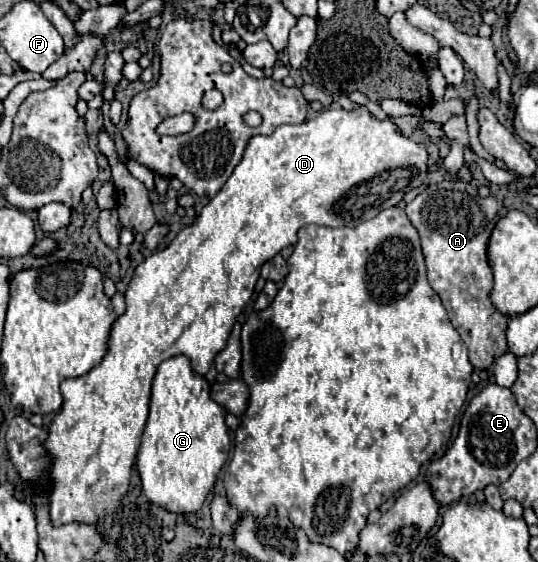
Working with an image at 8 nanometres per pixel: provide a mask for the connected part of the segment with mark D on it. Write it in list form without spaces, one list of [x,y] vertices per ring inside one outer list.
[[[365,105],[353,111],[329,107],[301,125],[281,125],[269,137],[255,135],[229,181],[203,207],[195,223],[185,227],[169,247],[151,253],[137,265],[125,293],[125,315],[117,317],[111,327],[109,351],[103,361],[87,375],[61,383],[63,407],[51,423],[45,441],[45,447],[53,455],[53,469],[49,473],[53,485],[49,505],[53,525],[71,521],[95,523],[103,515],[113,513],[127,493],[149,413],[151,381],[161,361],[187,355],[193,369],[205,375],[215,355],[225,347],[239,313],[251,301],[259,269],[265,261],[273,259],[283,247],[295,245],[297,231],[303,225],[355,227],[375,217],[379,211],[399,205],[407,191],[425,183],[427,157],[427,147],[401,135],[391,115],[377,119]]]

